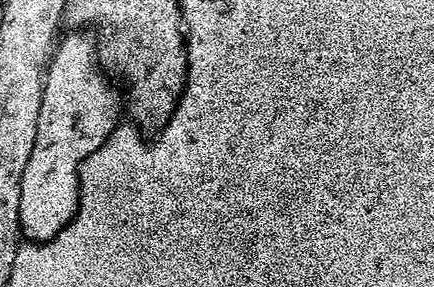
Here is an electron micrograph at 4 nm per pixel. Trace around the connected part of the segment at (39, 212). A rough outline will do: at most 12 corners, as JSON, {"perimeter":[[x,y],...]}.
{"perimeter":[[82,31],[51,54],[20,180],[20,231],[56,237],[82,162],[115,128]]}

